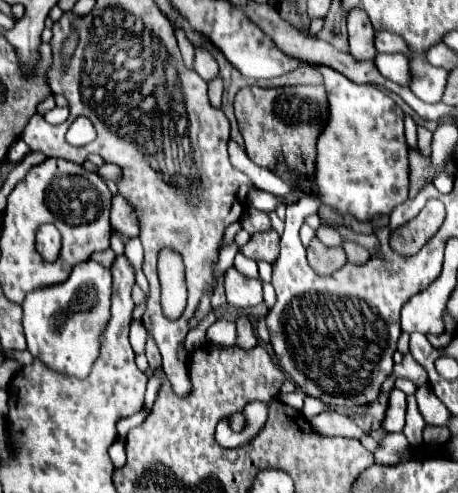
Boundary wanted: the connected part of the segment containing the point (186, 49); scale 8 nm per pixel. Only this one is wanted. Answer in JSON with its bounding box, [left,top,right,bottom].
[175,29,195,71]

